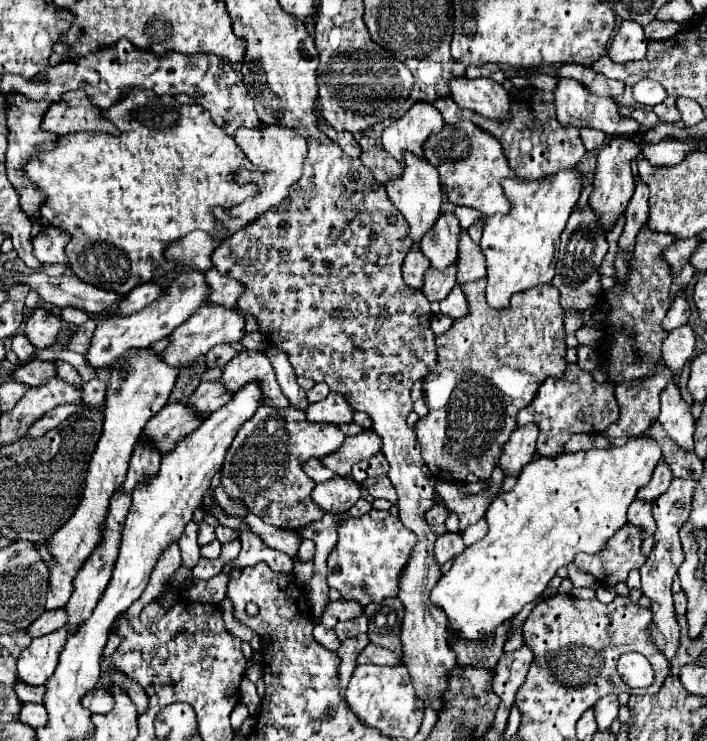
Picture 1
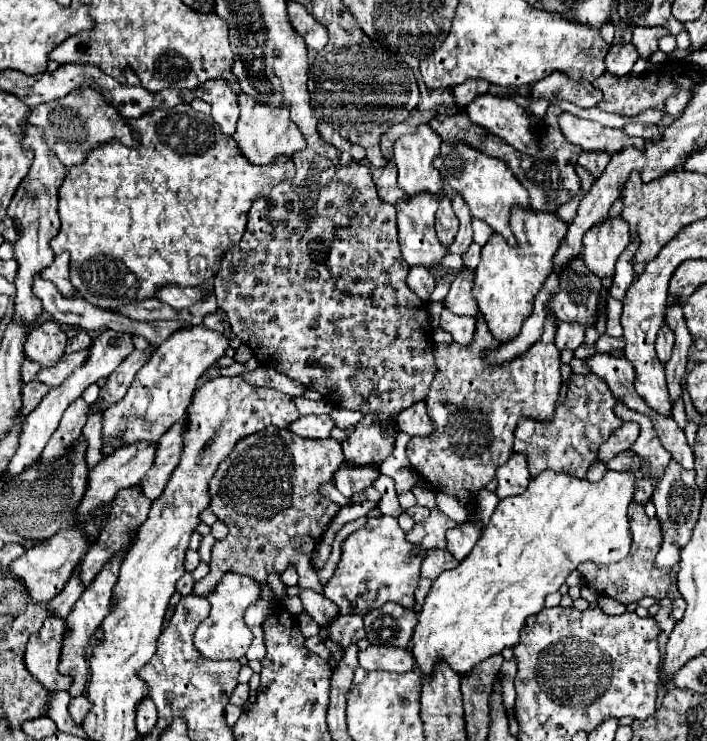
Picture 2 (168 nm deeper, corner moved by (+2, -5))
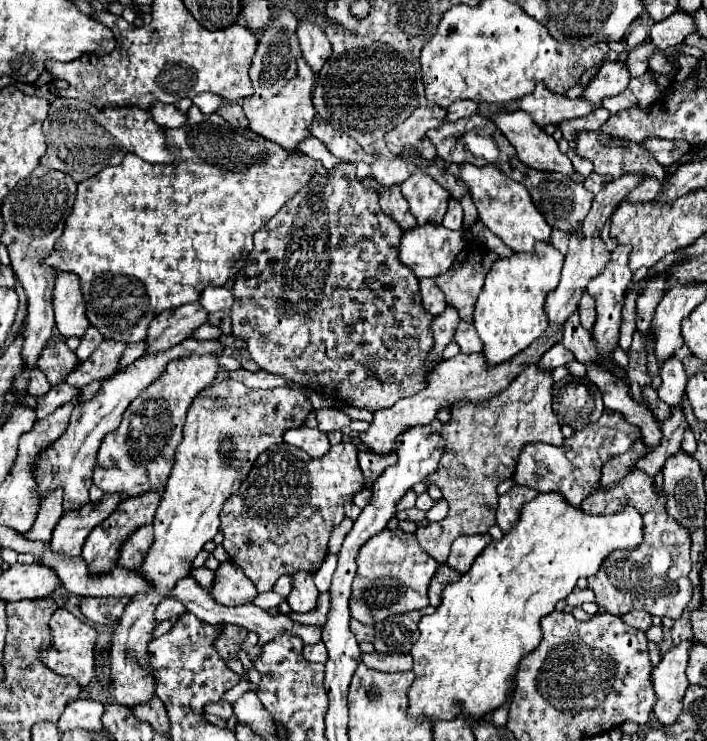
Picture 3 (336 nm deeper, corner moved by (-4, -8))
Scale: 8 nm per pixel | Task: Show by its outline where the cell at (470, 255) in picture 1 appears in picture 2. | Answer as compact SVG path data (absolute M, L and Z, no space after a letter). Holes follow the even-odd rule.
M463 269L457 275L457 279L453 281L443 305L447 305L457 315L475 315L477 305L473 303L473 293L471 293L473 279L475 279L475 271L473 269Z

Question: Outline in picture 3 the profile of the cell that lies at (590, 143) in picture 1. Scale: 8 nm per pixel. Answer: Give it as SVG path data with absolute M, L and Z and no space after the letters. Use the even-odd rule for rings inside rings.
M591 174L591 176L583 182L583 186L595 196L595 194L597 194L609 180L611 180L611 178L605 178L605 176L599 176L599 174Z

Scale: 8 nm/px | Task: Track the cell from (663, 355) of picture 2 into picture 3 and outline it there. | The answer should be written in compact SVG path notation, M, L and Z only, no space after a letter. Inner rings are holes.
M669 358L661 366L659 374L661 374L661 386L657 388L659 398L671 408L679 406L683 400L683 394L685 394L685 384L687 384L687 374L683 370L681 360Z

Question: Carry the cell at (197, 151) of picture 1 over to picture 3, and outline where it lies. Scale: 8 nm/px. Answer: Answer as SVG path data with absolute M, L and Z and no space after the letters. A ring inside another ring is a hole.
M193 106L189 110L189 120L185 126L175 128L175 130L165 128L165 134L167 134L167 144L169 144L171 152L175 154L173 164L149 164L135 154L127 154L119 166L107 166L99 174L95 174L95 178L87 178L85 182L79 184L75 208L67 220L65 232L59 238L59 242L55 244L55 250L43 260L45 266L55 268L57 272L73 272L79 276L83 300L87 304L89 324L95 326L107 340L119 340L125 344L141 342L147 336L147 328L149 328L151 320L155 316L159 316L163 310L177 308L177 306L189 304L189 302L197 302L199 294L207 286L225 286L229 280L233 280L239 274L239 270L243 270L245 260L247 260L249 252L253 250L253 234L257 230L261 230L263 224L269 222L269 218L273 218L287 200L291 200L303 186L307 186L307 182L311 182L311 178L315 174L321 174L321 176L327 174L325 166L319 160L313 160L313 158L309 160L309 156L305 156L297 150L283 150L279 144L275 144L267 138L259 138L259 134L251 134L247 128L231 126L219 114L205 116L197 106Z

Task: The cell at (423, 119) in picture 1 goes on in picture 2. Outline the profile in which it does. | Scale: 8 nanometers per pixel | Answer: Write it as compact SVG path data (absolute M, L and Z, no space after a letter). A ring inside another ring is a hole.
M417 125L415 133L403 135L395 141L395 165L399 169L399 187L407 191L409 197L429 191L441 195L443 183L439 171L431 165L433 157L439 153L441 135L437 135L427 125Z

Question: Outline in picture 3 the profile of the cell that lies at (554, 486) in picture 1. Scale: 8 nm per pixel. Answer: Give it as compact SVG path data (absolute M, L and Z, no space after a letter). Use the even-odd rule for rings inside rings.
M537 494L523 506L519 522L499 542L491 542L473 562L471 570L445 588L441 606L433 616L419 622L419 640L411 648L415 660L415 680L409 688L409 718L425 716L429 722L453 720L465 716L469 724L483 720L487 714L507 702L515 692L515 676L521 658L541 642L541 618L555 610L555 604L571 594L579 578L593 576L609 552L617 548L633 550L643 542L643 522L637 510L625 508L609 516L591 516L581 508L569 506L561 494Z

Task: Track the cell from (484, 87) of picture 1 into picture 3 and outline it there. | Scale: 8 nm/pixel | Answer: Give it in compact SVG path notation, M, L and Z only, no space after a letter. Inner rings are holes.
M521 110L513 114L497 114L493 122L511 142L517 158L525 166L543 172L561 172L569 178L575 174L571 160L559 150L555 138L535 126L535 122L531 122L531 118Z

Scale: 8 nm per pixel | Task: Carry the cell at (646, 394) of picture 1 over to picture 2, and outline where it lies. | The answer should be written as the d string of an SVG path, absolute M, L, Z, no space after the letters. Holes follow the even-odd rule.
M623 421L623 425L621 425L617 431L613 431L613 435L599 447L599 459L601 459L601 461L609 461L609 459L613 459L617 453L631 449L631 445L635 443L637 435L639 435L637 423L633 423L633 421Z

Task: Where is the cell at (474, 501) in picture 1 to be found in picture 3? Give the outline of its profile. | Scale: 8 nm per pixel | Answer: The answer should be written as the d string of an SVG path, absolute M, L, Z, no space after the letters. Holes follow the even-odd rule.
M483 534L483 536L459 536L451 546L447 566L451 566L453 570L465 574L471 568L471 564L475 562L475 558L483 552L483 548L489 542L491 542L489 534Z

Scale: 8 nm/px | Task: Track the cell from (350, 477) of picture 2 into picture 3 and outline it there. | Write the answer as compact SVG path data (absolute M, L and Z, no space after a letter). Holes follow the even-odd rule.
M359 450L359 466L363 470L363 476L367 480L377 480L379 474L383 474L383 470L387 466L393 466L397 462L395 452L391 454L371 454L371 450Z

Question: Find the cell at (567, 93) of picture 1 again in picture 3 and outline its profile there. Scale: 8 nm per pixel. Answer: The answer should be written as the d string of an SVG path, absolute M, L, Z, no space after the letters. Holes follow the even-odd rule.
M583 132L577 140L577 154L587 158L597 174L609 174L613 178L623 174L641 174L653 176L659 182L665 180L665 168L659 166L643 146L629 144L627 148L609 148L603 142L605 140L595 132Z

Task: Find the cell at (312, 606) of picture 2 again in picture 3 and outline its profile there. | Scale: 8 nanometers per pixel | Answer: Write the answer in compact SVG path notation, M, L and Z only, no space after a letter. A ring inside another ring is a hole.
M293 574L293 588L287 596L287 604L293 612L311 612L317 602L317 588L313 584L313 574Z

